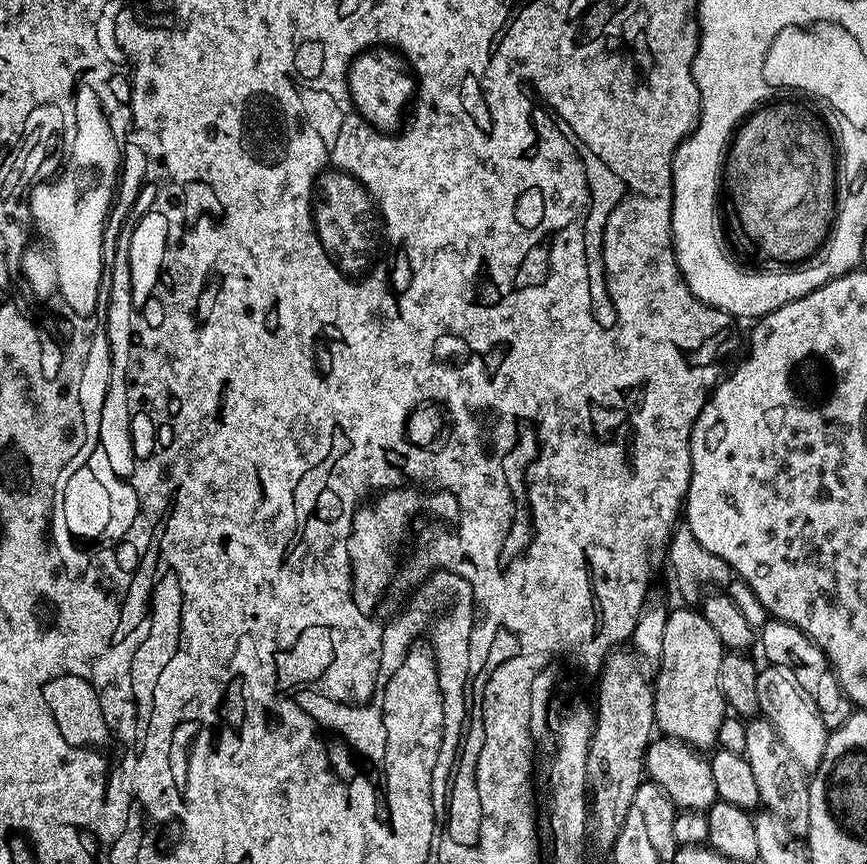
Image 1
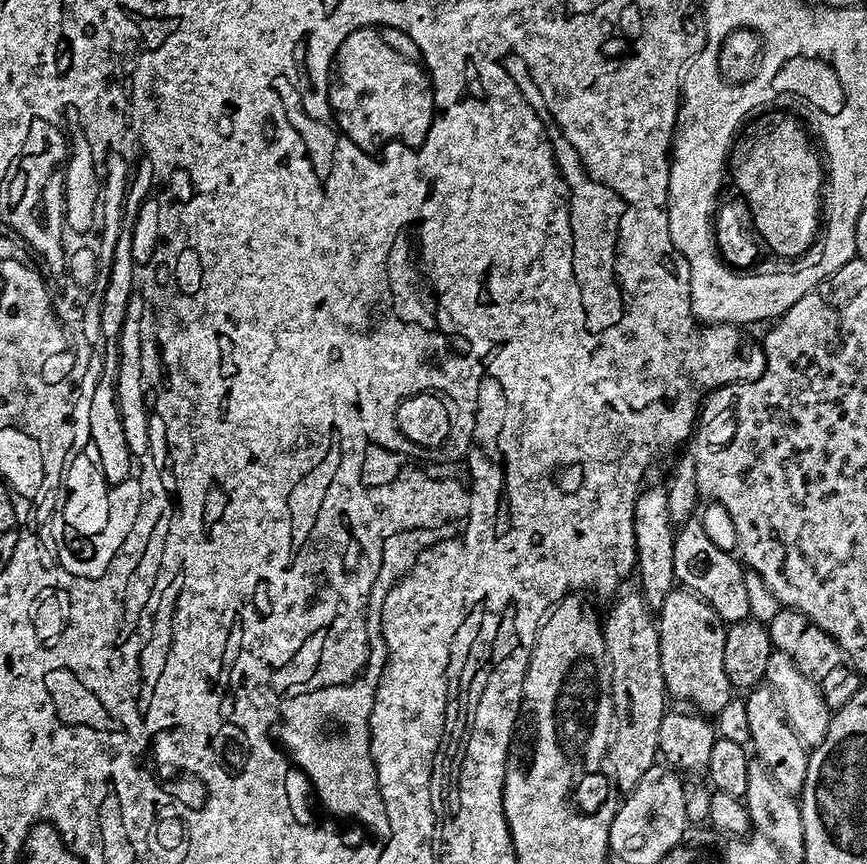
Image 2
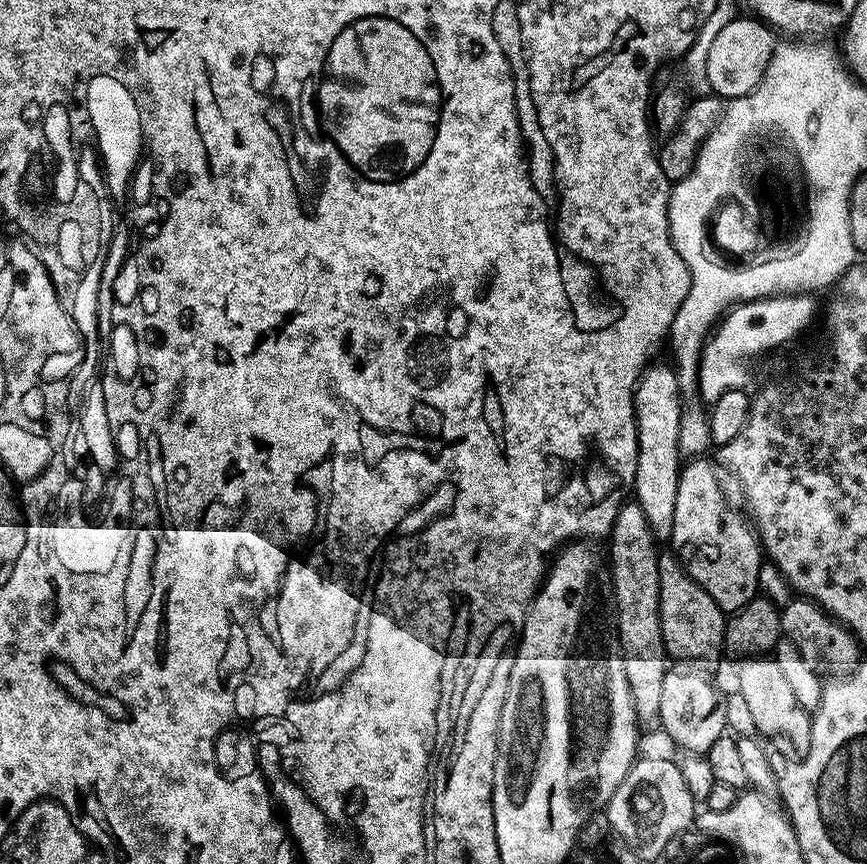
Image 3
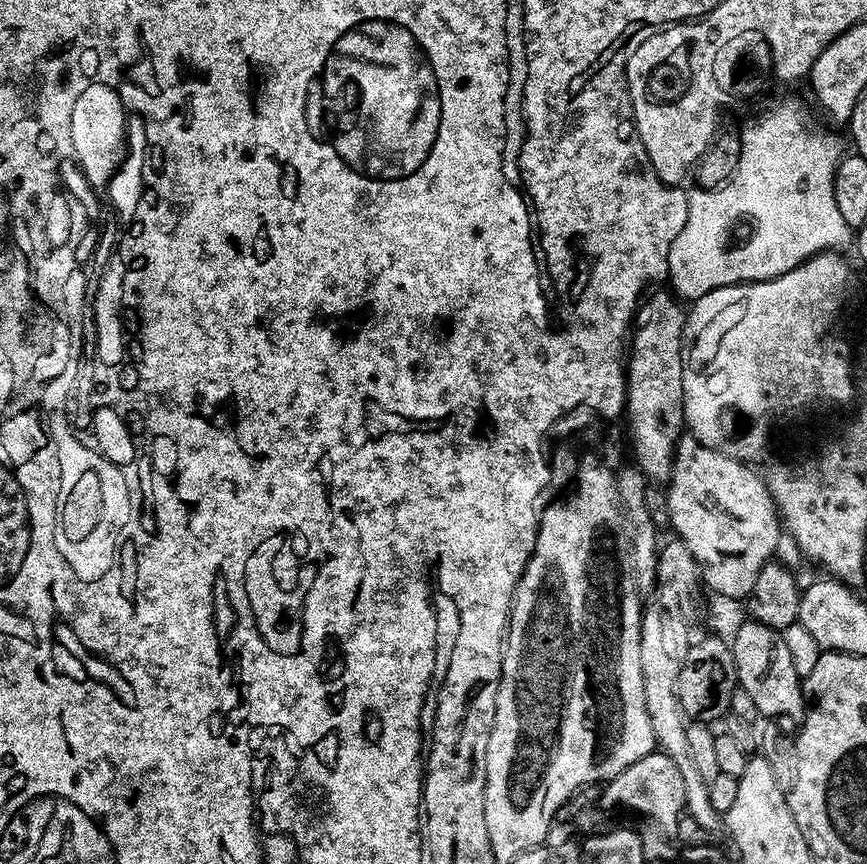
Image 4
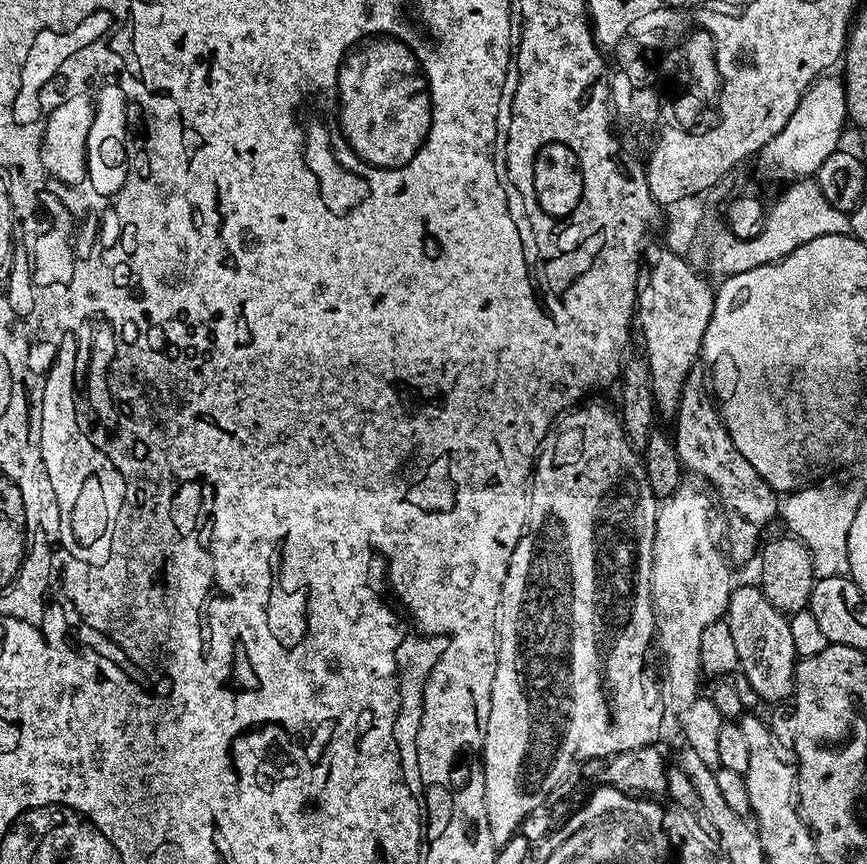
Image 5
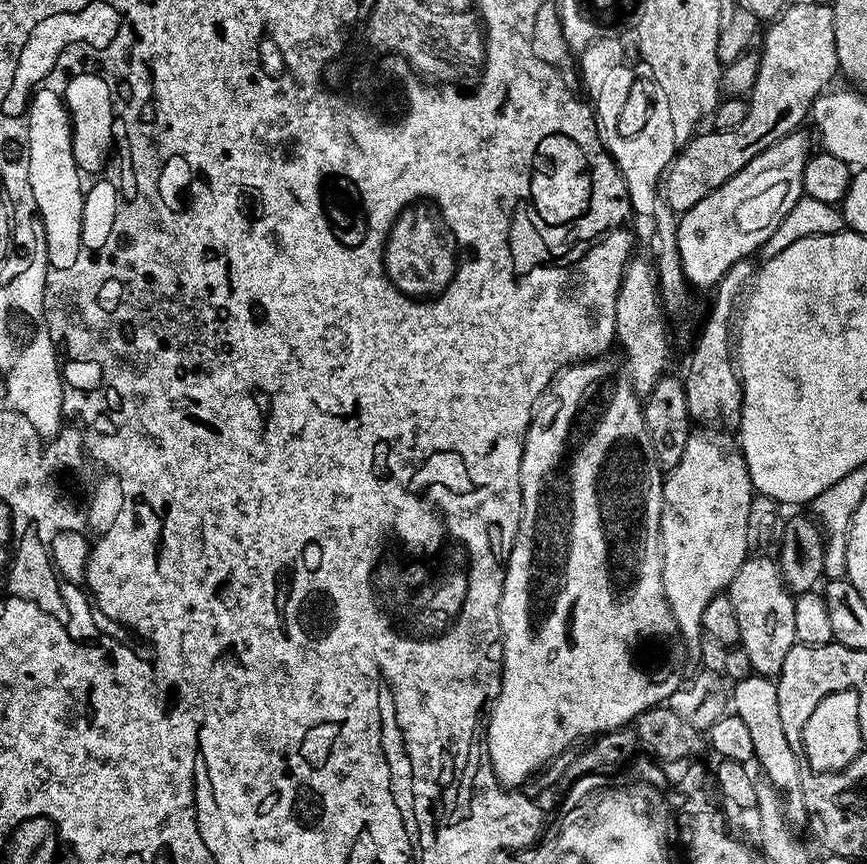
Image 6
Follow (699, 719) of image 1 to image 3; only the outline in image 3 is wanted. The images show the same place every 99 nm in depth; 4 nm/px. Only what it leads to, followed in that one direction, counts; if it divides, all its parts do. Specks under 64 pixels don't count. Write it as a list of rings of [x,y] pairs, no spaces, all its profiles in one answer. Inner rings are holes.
[[[663,547],[658,553],[659,572],[659,620],[662,622],[662,634],[665,653],[676,660],[699,660],[712,658],[723,649],[726,614],[721,610],[710,594],[706,594],[683,568],[671,547]]]

